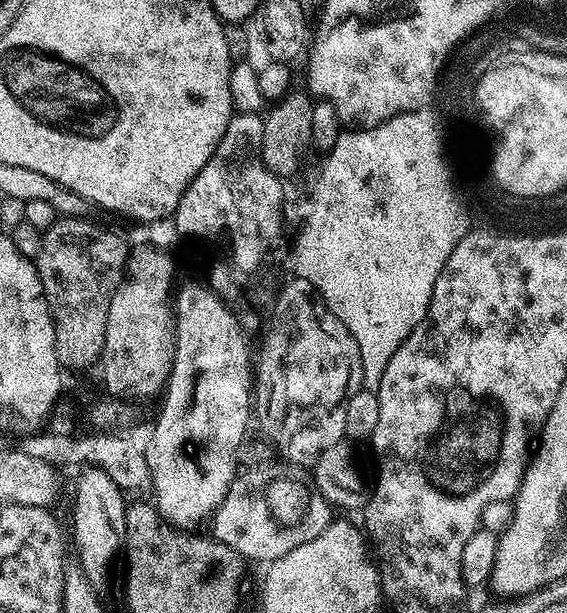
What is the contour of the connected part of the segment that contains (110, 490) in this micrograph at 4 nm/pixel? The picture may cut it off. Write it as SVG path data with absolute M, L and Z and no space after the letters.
M86 465L77 477L77 498L73 501L73 537L77 543L80 564L86 570L101 569L113 561L113 556L122 552L125 544L125 510L127 508L126 494L117 486L115 479L107 475L99 466Z

